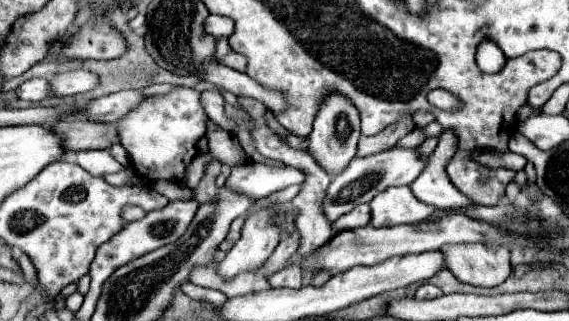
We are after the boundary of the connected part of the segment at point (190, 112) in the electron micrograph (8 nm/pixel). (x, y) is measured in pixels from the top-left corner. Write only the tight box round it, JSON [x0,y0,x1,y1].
[117,87,207,181]

